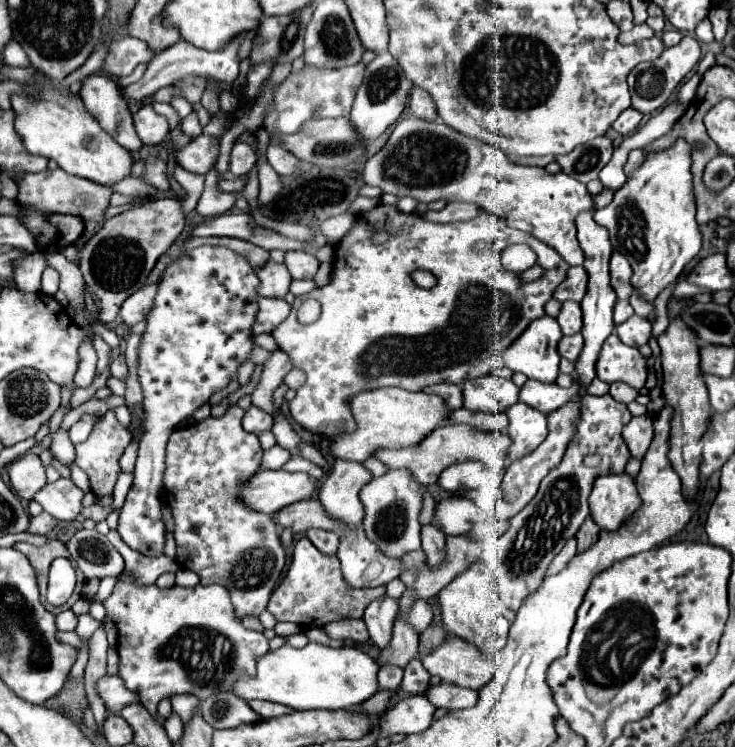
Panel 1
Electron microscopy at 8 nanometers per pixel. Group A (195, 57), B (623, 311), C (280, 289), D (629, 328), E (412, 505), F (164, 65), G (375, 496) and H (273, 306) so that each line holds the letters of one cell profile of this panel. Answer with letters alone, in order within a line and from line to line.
A F
B
C
D
E G
H

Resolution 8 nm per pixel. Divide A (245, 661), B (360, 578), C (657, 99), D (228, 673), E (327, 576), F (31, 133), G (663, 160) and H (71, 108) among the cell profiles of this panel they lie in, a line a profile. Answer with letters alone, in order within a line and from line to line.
A D
B
C
E
F H
G

